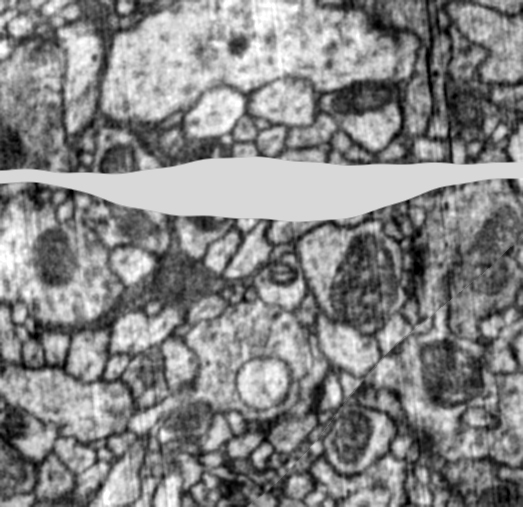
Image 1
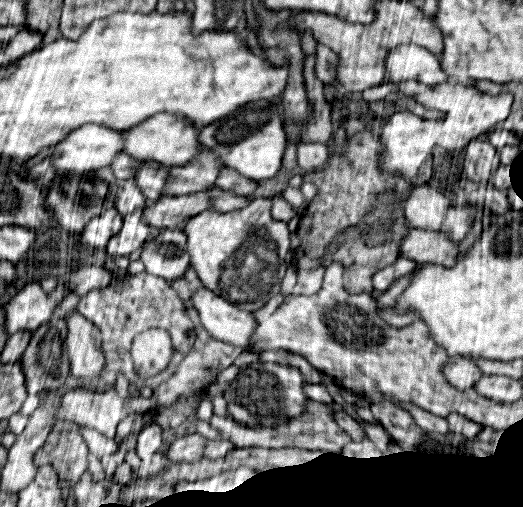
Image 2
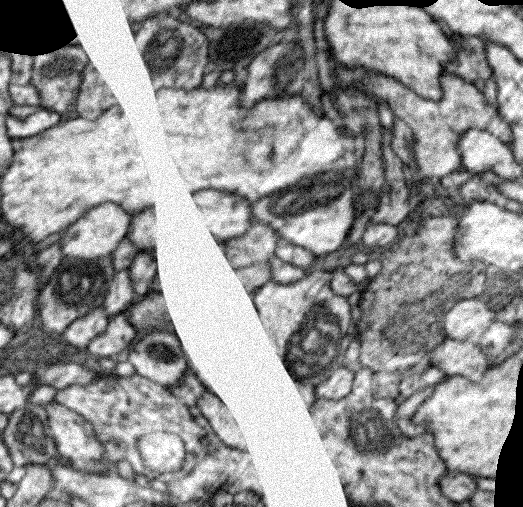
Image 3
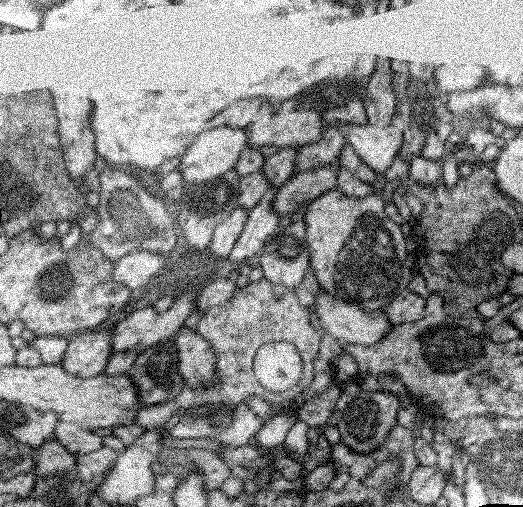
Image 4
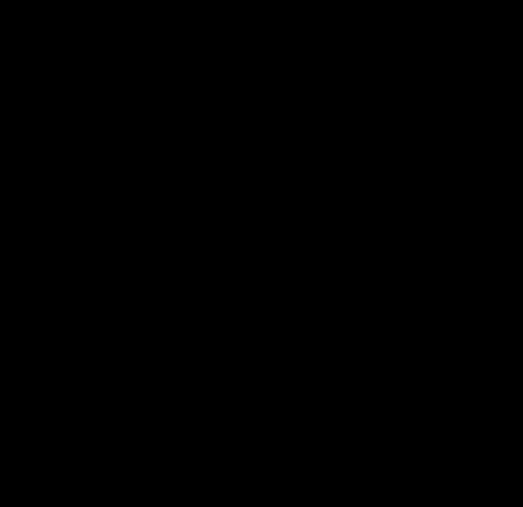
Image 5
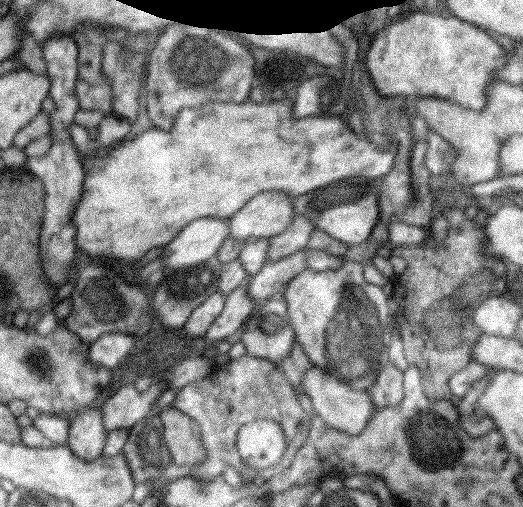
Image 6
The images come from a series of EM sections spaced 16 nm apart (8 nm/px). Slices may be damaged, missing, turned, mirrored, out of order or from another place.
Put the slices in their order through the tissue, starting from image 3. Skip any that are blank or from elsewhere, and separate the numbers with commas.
3, 2, 6, 4, 1

